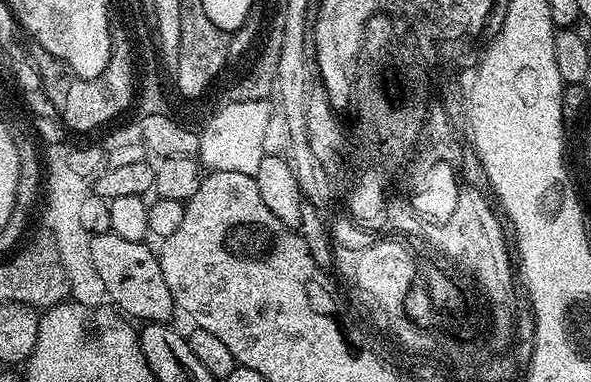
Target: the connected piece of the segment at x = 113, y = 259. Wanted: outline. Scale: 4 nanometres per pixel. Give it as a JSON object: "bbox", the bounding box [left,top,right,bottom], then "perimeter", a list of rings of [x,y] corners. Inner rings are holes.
{"bbox":[90,231,177,324],"perimeter":[[[110,231],[92,237],[90,258],[94,258],[94,270],[98,270],[98,278],[102,278],[107,299],[112,299],[125,317],[133,321],[162,324],[173,319],[172,312],[177,311],[177,306],[172,300],[170,286],[166,286],[166,278],[162,278],[160,257],[148,247],[147,243],[139,244],[129,242],[127,238],[118,238],[118,234]]]}

